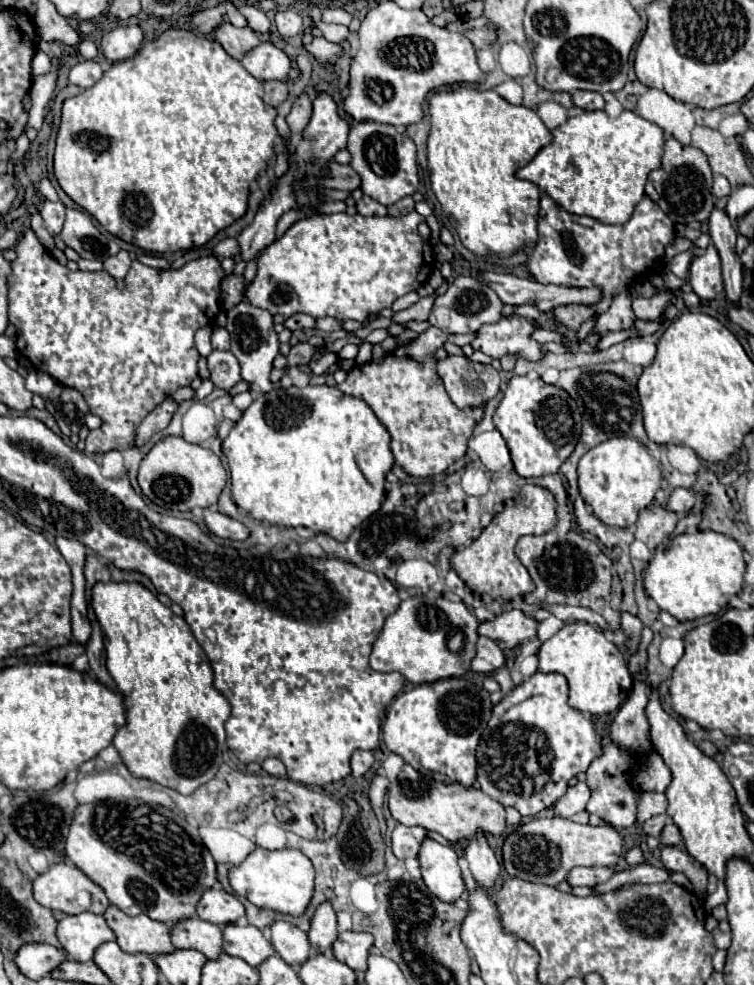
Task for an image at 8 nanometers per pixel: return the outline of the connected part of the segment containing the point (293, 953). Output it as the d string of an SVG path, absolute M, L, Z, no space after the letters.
M275 921L271 925L271 943L279 957L293 967L299 967L305 959L309 959L311 945L307 933L287 921Z

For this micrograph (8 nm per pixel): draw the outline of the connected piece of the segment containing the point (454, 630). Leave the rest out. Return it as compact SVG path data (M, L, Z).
M427 595L409 597L385 619L381 635L373 643L369 665L379 673L397 671L415 685L461 677L469 671L471 659L475 657L477 627L479 621L469 613L463 601Z

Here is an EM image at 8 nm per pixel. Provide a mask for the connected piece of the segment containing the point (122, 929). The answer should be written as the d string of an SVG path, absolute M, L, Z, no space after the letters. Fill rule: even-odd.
M109 907L105 911L107 925L117 935L117 945L125 953L147 953L147 955L163 955L175 951L169 931L171 927L161 921L153 921L147 915L129 917L117 907Z

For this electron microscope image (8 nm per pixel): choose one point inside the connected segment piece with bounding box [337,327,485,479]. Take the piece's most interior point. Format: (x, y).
(429, 432)

